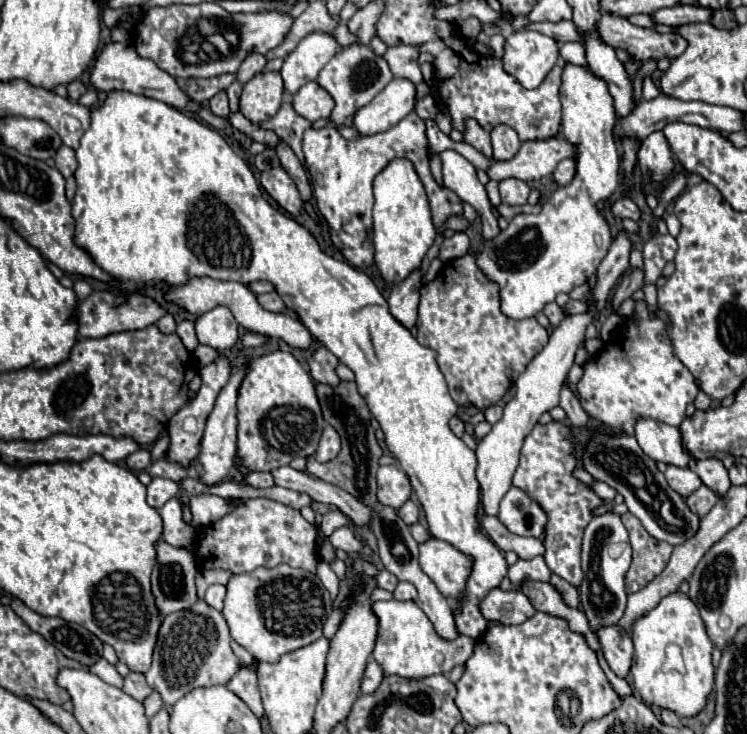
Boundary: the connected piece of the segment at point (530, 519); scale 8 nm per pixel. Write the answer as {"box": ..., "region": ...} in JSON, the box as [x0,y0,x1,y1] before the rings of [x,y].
{"box":[498,486,548,538],"region":[[[512,486],[500,502],[498,512],[500,522],[518,536],[534,536],[540,538],[544,526],[548,522],[546,512],[542,506],[528,496],[528,492]]]}

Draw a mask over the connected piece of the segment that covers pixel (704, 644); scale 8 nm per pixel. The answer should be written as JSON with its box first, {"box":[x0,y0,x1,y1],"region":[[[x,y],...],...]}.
{"box":[630,592,714,718],"region":[[[682,592],[666,596],[652,612],[636,620],[632,628],[632,642],[634,662],[630,672],[634,688],[642,700],[650,706],[672,710],[680,718],[698,716],[714,690],[714,644],[706,634],[696,604],[692,604],[692,600]]]}

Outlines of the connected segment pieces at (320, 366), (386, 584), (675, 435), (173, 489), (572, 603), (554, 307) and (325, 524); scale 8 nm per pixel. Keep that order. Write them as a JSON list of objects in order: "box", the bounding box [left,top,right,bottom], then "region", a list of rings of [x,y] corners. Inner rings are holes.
[{"box":[308,346,338,384],"region":[[[324,346],[314,352],[314,356],[308,360],[308,364],[310,364],[310,376],[314,380],[328,382],[328,384],[338,384],[338,376],[334,372],[336,366],[338,366],[338,360]]]},{"box":[376,570,398,592],"region":[[[380,570],[380,574],[376,576],[376,586],[378,588],[384,588],[388,592],[394,592],[396,584],[398,584],[398,578],[394,574],[390,574],[388,570]]]},{"box":[634,418,690,466],"region":[[[638,418],[634,424],[634,436],[638,446],[656,462],[688,466],[690,456],[684,456],[684,448],[680,448],[680,430],[676,426],[668,426],[660,420]]]},{"box":[148,478,180,510],"region":[[[154,478],[150,484],[148,484],[148,504],[156,510],[160,510],[164,506],[164,502],[168,502],[170,498],[174,498],[176,494],[180,492],[180,486],[172,480],[166,480],[166,478]]]},{"box":[550,576,580,608],"region":[[[552,576],[552,580],[550,580],[550,584],[560,592],[560,596],[562,596],[562,600],[564,600],[564,604],[568,604],[570,608],[578,608],[578,604],[580,604],[580,598],[578,598],[578,590],[576,588],[572,588],[572,584],[568,584],[566,580],[562,580],[560,576]]]},{"box":[544,302,564,328],"region":[[[556,302],[548,304],[548,308],[544,310],[544,314],[548,316],[548,320],[550,320],[550,326],[552,326],[552,328],[556,328],[556,326],[562,322],[562,318],[564,318],[564,314],[562,314],[562,310],[558,308],[558,304],[556,304]]]},{"box":[320,512,348,538],"region":[[[328,512],[322,516],[322,524],[320,524],[320,530],[322,530],[322,536],[328,538],[334,530],[342,528],[348,524],[348,518],[342,514],[342,512]]]}]

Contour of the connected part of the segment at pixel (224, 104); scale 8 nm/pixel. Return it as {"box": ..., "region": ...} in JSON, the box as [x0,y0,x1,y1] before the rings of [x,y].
{"box":[208,90,228,118],"region":[[[222,90],[222,92],[218,92],[210,102],[208,102],[208,106],[210,106],[210,110],[212,110],[212,114],[216,114],[216,116],[220,116],[220,118],[226,118],[228,116],[228,96],[226,96],[226,92]]]}

